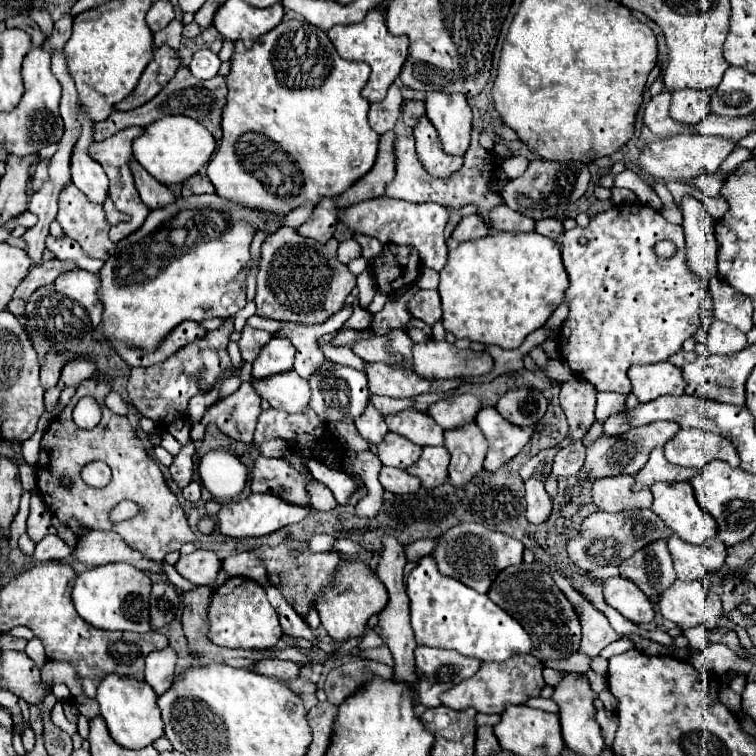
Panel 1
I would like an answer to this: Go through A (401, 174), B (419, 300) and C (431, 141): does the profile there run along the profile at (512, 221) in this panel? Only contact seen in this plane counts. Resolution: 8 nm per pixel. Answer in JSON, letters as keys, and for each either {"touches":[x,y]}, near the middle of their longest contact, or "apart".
{"A":{"touches":[491,210]},"B":"apart","C":"apart"}

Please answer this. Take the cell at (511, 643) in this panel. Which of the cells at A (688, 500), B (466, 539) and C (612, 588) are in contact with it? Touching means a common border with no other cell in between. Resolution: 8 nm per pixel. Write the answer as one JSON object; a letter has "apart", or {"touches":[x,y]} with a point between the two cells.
{"A":"apart","B":{"touches":[455,578]},"C":"apart"}

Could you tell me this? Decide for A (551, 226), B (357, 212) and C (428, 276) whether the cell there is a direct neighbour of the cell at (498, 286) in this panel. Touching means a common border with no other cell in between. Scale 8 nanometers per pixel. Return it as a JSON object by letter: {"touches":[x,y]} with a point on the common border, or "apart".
{"A":{"touches":[544,235]},"B":{"touches":[446,261]},"C":{"touches":[438,281]}}

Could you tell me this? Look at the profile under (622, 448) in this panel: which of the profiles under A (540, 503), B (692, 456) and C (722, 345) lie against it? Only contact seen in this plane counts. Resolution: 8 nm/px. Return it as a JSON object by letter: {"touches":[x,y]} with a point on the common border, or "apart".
{"A":"apart","B":{"touches":[670,439]},"C":"apart"}

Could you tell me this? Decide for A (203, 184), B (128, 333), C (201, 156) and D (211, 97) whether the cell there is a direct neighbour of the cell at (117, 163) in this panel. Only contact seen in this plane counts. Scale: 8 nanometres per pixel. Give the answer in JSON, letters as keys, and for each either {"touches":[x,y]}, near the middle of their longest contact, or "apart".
{"A":"apart","B":{"touches":[136,229]},"C":{"touches":[134,139]},"D":{"touches":[118,131]}}

